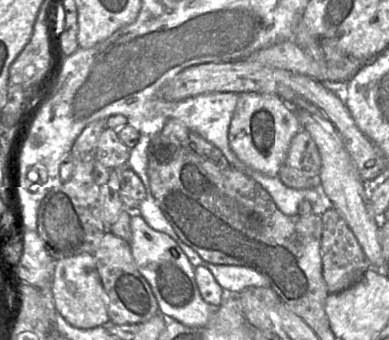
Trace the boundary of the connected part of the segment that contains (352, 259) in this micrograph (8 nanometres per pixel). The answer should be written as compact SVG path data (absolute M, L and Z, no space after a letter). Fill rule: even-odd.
M330 207L320 217L322 275L329 294L339 293L360 280L371 267L355 236L338 211Z

